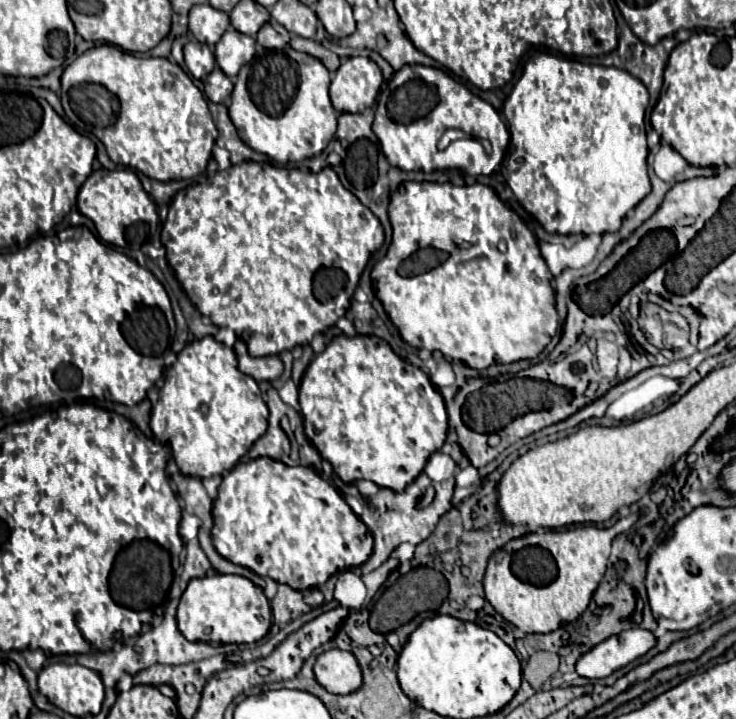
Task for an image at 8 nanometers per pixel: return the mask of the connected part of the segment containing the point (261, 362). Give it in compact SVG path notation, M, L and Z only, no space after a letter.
M236 340L234 344L234 352L238 356L238 368L252 376L256 382L262 382L262 380L276 380L284 366L282 366L282 360L278 356L262 356L262 358L254 358L248 354L248 348L242 340Z

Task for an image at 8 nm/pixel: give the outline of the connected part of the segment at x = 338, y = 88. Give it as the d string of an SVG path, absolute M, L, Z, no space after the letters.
M348 58L334 74L330 98L338 112L364 112L374 104L382 72L370 58Z

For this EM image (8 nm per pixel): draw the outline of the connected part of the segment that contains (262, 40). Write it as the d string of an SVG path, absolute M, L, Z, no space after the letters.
M266 23L260 28L256 40L258 40L258 44L262 44L264 48L280 50L280 48L284 48L289 43L290 35L285 28L281 27L280 32L277 32L272 24Z

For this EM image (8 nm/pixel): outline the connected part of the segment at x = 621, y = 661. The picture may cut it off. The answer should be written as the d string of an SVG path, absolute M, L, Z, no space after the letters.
M642 628L624 630L618 636L612 636L596 644L596 648L592 648L590 652L586 652L576 662L576 672L586 678L606 678L614 670L646 654L656 644L656 639L656 635L650 630Z

